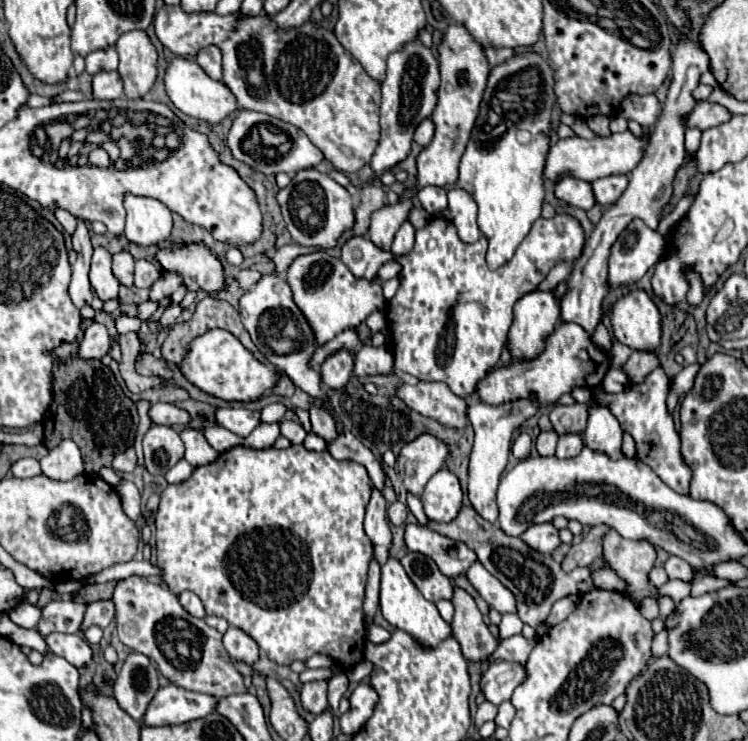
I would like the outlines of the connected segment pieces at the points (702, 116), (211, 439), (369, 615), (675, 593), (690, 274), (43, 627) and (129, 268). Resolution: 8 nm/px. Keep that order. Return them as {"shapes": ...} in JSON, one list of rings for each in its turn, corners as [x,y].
{"shapes":[[[[697,102],[695,108],[685,116],[685,126],[687,128],[697,128],[697,130],[707,130],[709,126],[717,126],[721,122],[729,120],[729,110],[711,104],[711,102]]],[[[213,426],[213,428],[205,428],[205,438],[207,442],[217,450],[217,452],[227,452],[233,446],[243,444],[243,438],[221,428],[221,426]]],[[[373,556],[371,562],[369,562],[369,578],[367,578],[367,590],[365,590],[365,620],[367,624],[373,622],[373,614],[379,606],[379,576],[381,576],[381,570],[379,570],[379,562],[377,558]]],[[[669,580],[667,584],[659,586],[659,588],[655,590],[655,594],[651,594],[651,598],[659,600],[659,596],[669,596],[669,598],[673,598],[673,602],[677,604],[677,602],[681,602],[683,598],[689,596],[689,590],[691,590],[689,584],[685,584],[683,580]]],[[[683,268],[683,276],[685,276],[687,284],[689,284],[687,302],[695,306],[695,304],[699,304],[699,302],[703,300],[703,296],[705,296],[705,286],[703,286],[703,280],[701,280],[701,276],[699,276],[697,272],[693,272],[691,268]]],[[[55,600],[43,608],[43,616],[37,624],[41,636],[51,632],[79,632],[83,624],[87,604],[75,600]]],[[[121,250],[121,252],[113,254],[113,274],[125,286],[133,284],[133,262],[135,260],[127,250]]]]}

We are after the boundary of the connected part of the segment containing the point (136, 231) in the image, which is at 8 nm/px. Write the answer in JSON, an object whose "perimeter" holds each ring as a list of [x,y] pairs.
{"perimeter":[[[125,194],[123,198],[127,210],[125,236],[141,246],[151,246],[161,240],[167,240],[171,232],[171,210],[155,200],[135,194]]]}

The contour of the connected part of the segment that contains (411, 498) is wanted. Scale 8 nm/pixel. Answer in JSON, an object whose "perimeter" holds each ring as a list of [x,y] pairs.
{"perimeter":[[[407,493],[406,500],[410,511],[417,518],[419,524],[421,524],[422,526],[427,525],[429,519],[424,512],[423,505],[420,499],[411,493]]]}

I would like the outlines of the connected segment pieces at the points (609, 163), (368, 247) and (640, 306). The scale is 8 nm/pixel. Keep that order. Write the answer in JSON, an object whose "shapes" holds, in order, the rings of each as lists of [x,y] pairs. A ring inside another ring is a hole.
{"shapes":[[[[643,128],[641,136],[635,136],[631,130],[625,130],[619,134],[611,134],[611,136],[595,136],[593,140],[585,140],[579,136],[559,140],[551,146],[551,150],[547,154],[545,178],[551,182],[557,182],[557,178],[561,178],[563,174],[569,174],[569,176],[581,178],[585,182],[593,182],[597,178],[611,176],[611,174],[629,174],[645,156],[645,150],[649,144],[649,134],[651,134],[651,130]]],[[[351,236],[341,246],[341,260],[355,276],[371,280],[375,278],[379,266],[393,260],[393,254],[373,244],[367,236]]],[[[637,288],[617,298],[611,310],[613,336],[635,350],[655,350],[661,344],[661,316],[651,296]]]]}

